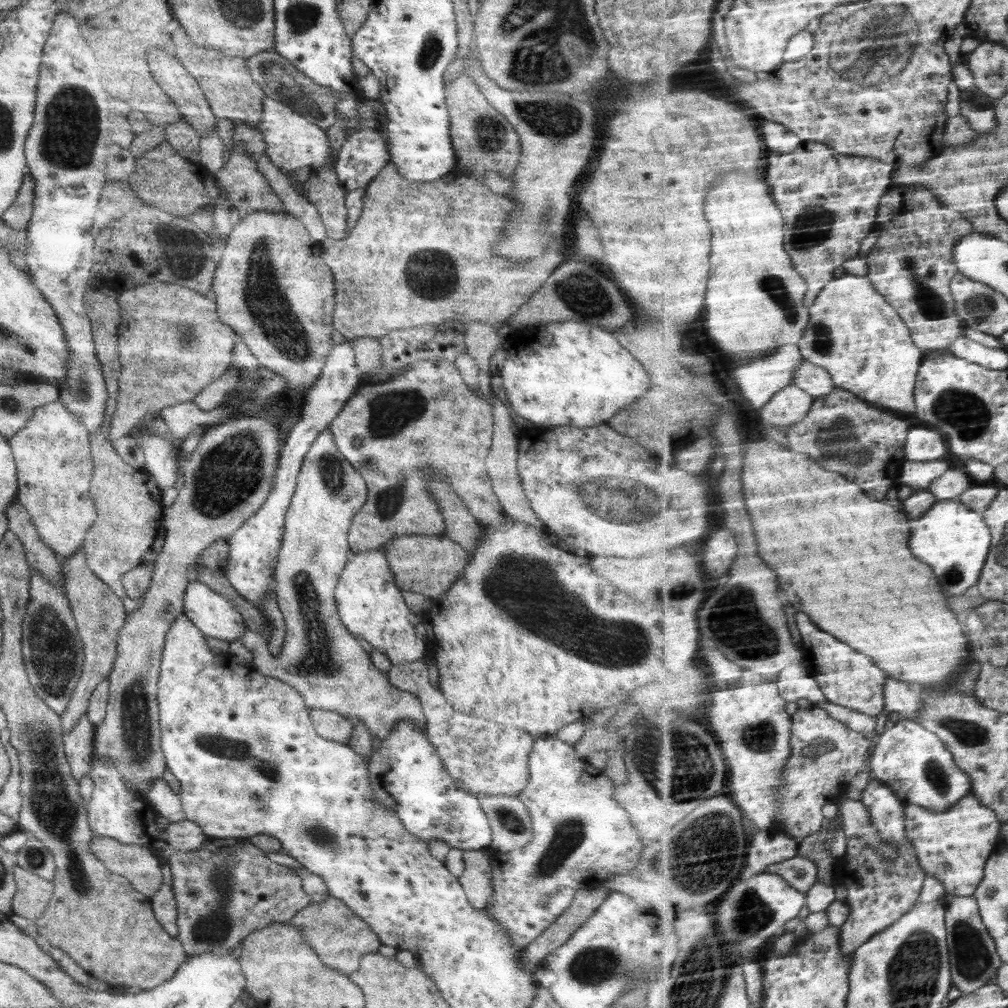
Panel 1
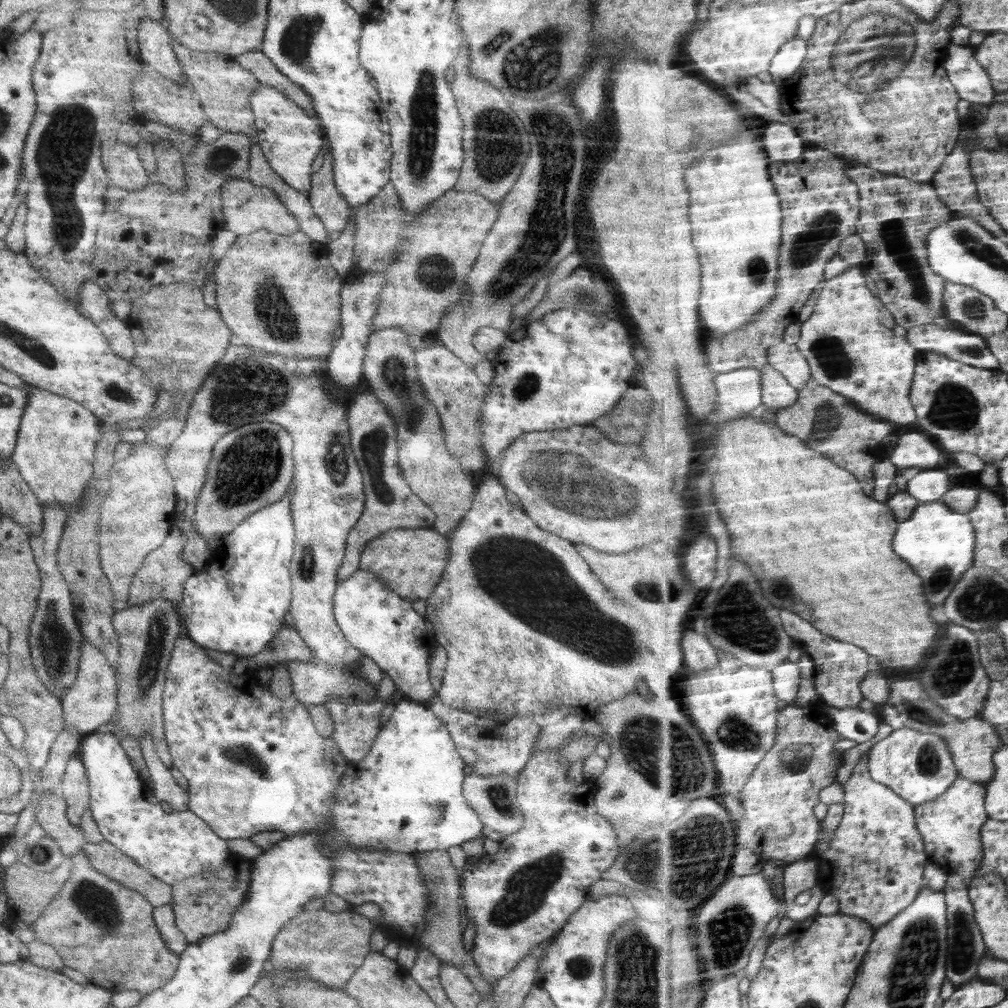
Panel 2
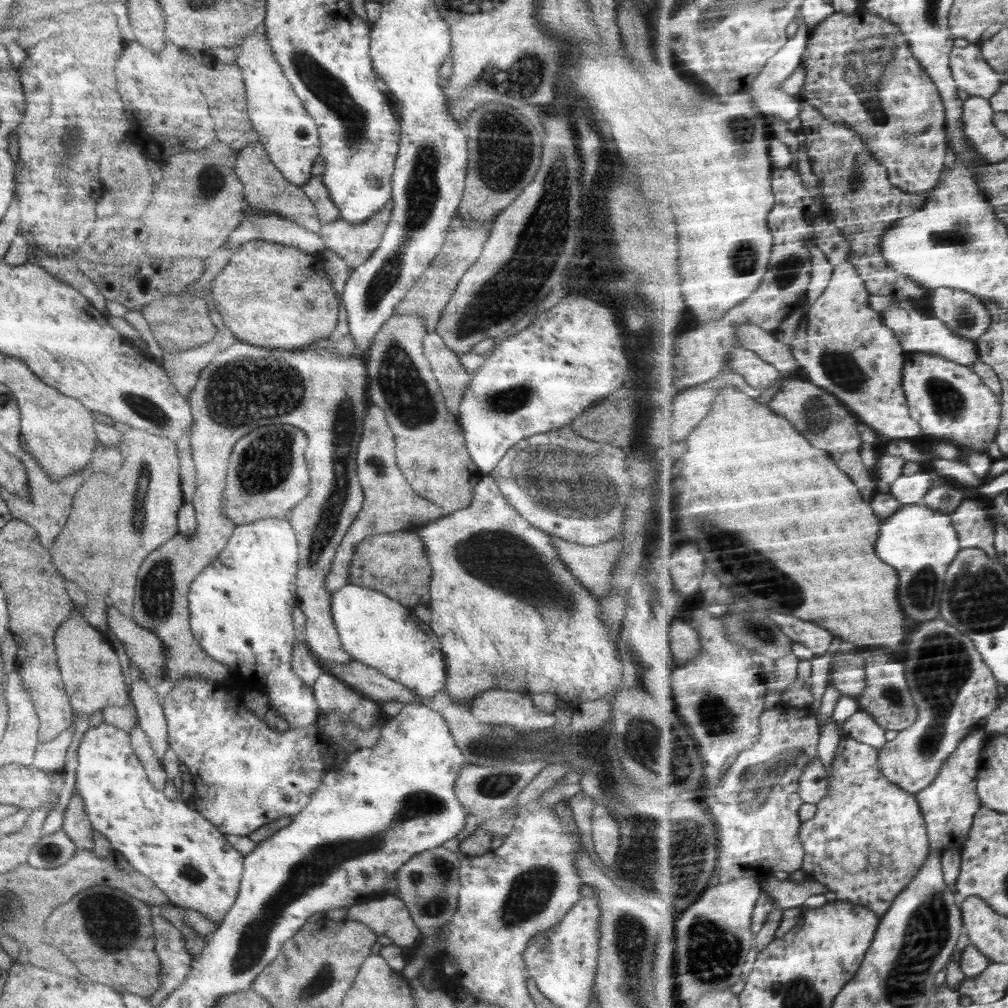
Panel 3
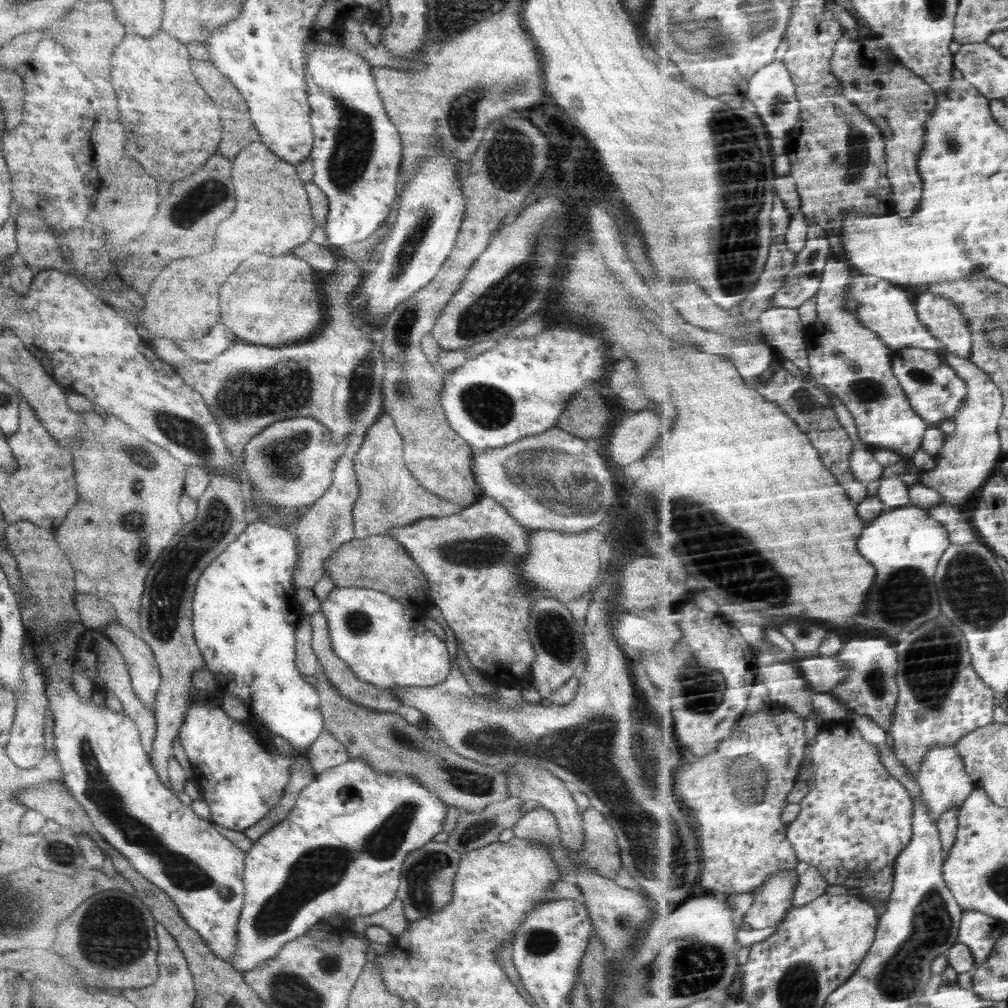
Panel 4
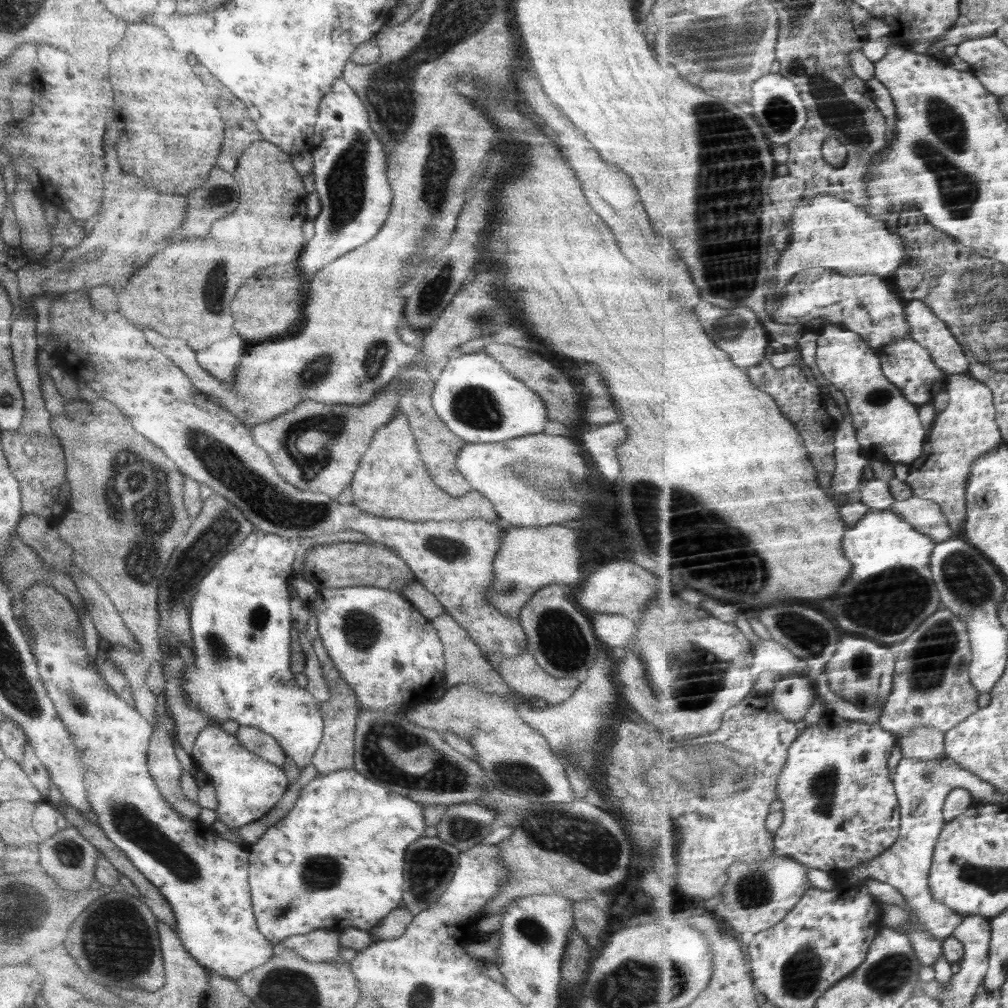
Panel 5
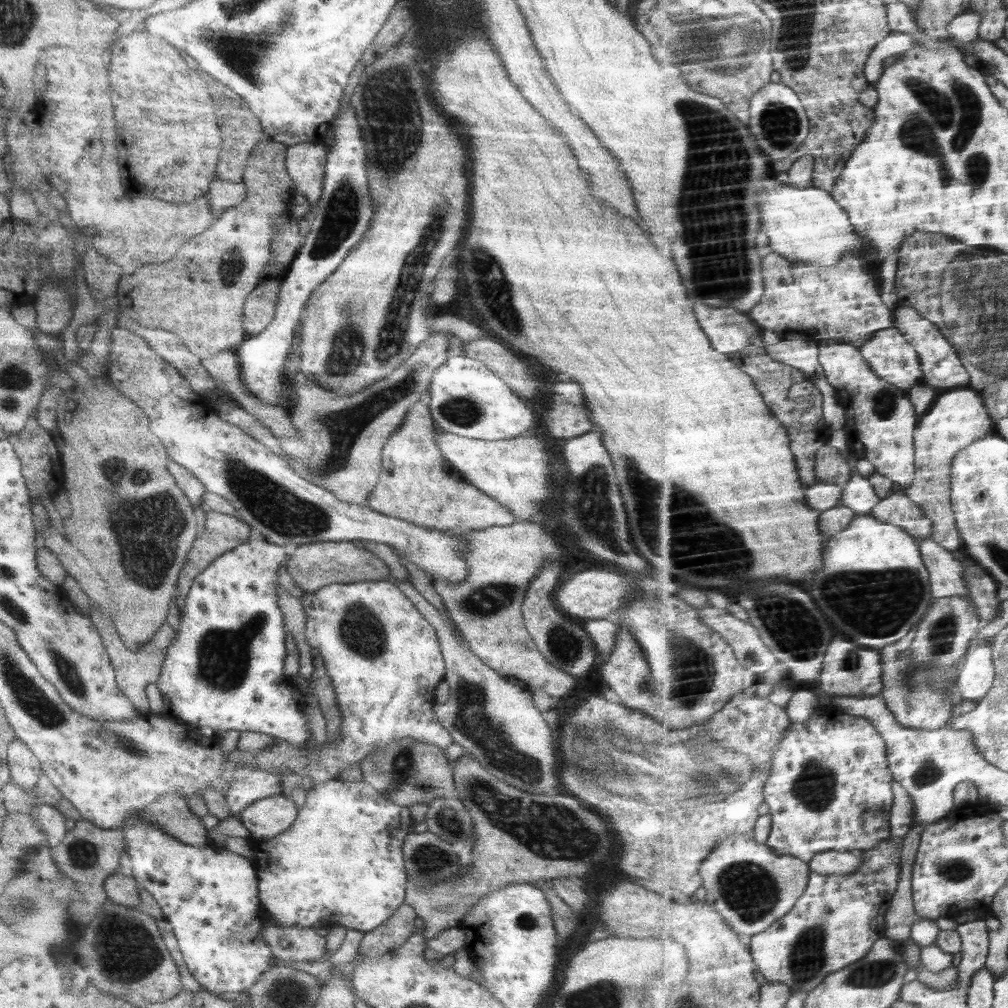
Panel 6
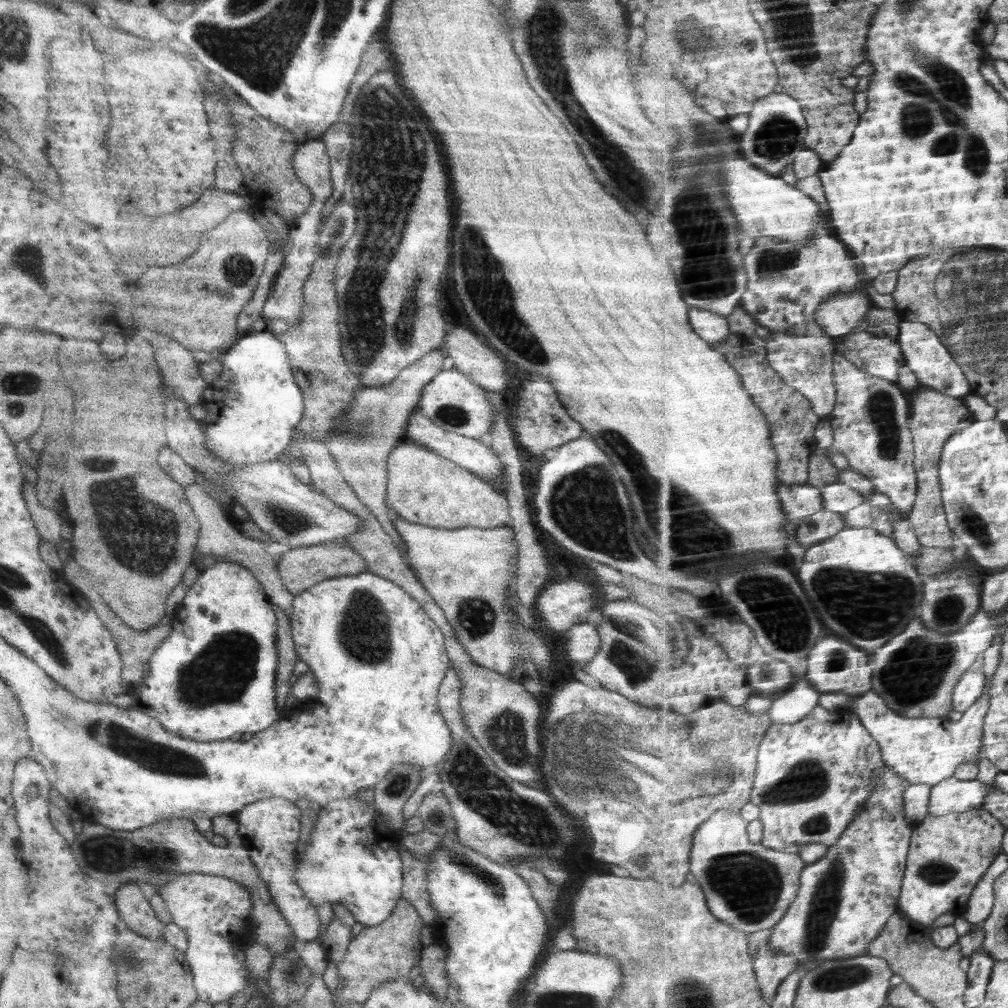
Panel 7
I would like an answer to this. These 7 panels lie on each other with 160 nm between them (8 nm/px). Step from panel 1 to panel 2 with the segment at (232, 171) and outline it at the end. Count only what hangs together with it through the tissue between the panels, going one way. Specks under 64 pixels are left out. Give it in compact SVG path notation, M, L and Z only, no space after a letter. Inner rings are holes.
M230 176L221 188L221 201L223 206L224 226L234 235L252 234L255 230L269 230L282 236L290 236L300 230L297 220L288 212L284 203L277 194L265 186L256 186L245 176Z

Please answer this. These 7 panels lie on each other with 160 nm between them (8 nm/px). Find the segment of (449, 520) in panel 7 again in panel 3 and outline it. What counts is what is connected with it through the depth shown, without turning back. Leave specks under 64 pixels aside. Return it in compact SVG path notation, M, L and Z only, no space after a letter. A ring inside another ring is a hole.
M370 404L366 411L363 433L357 448L357 477L363 490L363 505L355 521L344 535L333 558L330 572L325 576L325 587L330 593L349 583L349 568L359 542L375 534L390 531L415 530L427 522L440 519L441 510L430 501L416 494L402 471L398 468L394 452L394 436L388 424L383 422L381 411Z

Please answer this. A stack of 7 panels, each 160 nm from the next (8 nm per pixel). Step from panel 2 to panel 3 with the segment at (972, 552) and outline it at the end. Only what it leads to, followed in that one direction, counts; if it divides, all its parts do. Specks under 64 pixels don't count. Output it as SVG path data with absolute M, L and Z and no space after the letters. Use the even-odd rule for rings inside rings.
M916 503L904 505L884 521L882 528L881 538L877 542L878 554L882 554L882 560L902 570L901 598L906 614L910 614L910 620L916 622L928 622L940 617L949 568L964 549L954 516Z

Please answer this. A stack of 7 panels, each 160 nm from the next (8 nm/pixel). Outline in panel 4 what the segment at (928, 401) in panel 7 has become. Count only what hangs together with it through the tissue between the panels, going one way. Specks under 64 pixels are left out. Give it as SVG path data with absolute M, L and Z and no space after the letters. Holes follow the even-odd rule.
M948 353L947 361L957 368L958 375L962 376L962 379L968 381L969 400L961 408L961 414L956 420L957 427L954 433L947 438L943 452L934 456L937 467L933 471L922 472L920 482L930 488L938 489L938 492L942 492L945 502L949 505L962 507L965 502L972 500L971 497L975 497L974 492L978 492L987 483L989 478L998 470L1001 460L1005 457L1001 439L1001 418L1005 412L1006 399L1005 393L998 386L998 383L994 382L990 372L982 370L982 367L978 366L972 358L962 358L957 354Z

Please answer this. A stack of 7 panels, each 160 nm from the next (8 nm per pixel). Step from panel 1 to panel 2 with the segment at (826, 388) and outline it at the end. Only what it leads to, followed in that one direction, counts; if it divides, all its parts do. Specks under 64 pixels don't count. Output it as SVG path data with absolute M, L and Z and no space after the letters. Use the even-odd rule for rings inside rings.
M784 341L769 350L769 364L782 372L794 386L802 388L814 380L810 361L797 344Z

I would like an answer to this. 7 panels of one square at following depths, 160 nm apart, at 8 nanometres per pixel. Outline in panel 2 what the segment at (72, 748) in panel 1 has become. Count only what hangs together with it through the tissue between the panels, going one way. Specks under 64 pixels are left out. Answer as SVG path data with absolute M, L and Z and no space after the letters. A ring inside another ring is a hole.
M74 751L74 755L68 761L59 789L67 804L67 817L72 824L78 827L83 812L86 812L86 809L89 808L90 788L85 766L79 758L79 754L79 751Z

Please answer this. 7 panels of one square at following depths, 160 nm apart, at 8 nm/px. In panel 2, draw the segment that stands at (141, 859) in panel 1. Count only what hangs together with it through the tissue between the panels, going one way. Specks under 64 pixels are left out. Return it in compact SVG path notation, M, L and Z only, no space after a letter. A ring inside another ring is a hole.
M106 840L102 844L86 843L83 850L93 868L126 888L139 892L153 907L171 902L171 886L150 874L114 844Z

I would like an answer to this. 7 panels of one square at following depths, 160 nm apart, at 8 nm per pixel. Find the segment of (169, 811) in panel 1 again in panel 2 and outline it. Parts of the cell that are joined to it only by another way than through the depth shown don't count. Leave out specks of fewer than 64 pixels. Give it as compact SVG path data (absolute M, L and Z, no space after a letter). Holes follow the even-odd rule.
M142 734L139 747L147 764L150 778L152 778L152 784L154 784L152 794L159 800L159 803L168 802L173 811L188 810L188 792L175 782L170 769L156 756L150 734Z

